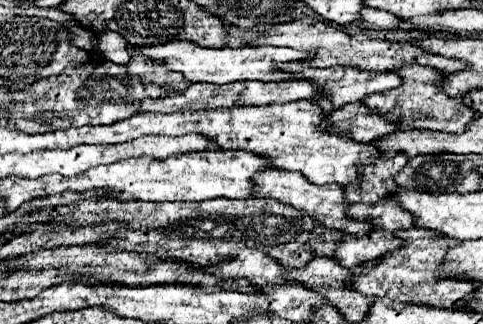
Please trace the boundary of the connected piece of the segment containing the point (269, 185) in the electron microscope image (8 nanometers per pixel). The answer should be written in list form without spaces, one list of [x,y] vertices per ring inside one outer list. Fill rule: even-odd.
[[[262,170],[256,172],[252,176],[252,196],[254,198],[274,198],[282,204],[288,204],[308,216],[312,216],[314,220],[318,220],[322,226],[326,228],[334,228],[352,236],[364,236],[368,234],[372,228],[368,228],[368,224],[360,224],[356,220],[348,220],[344,216],[344,208],[348,206],[342,194],[342,188],[338,184],[324,184],[324,186],[316,186],[310,184],[300,172],[288,172],[288,170]]]

